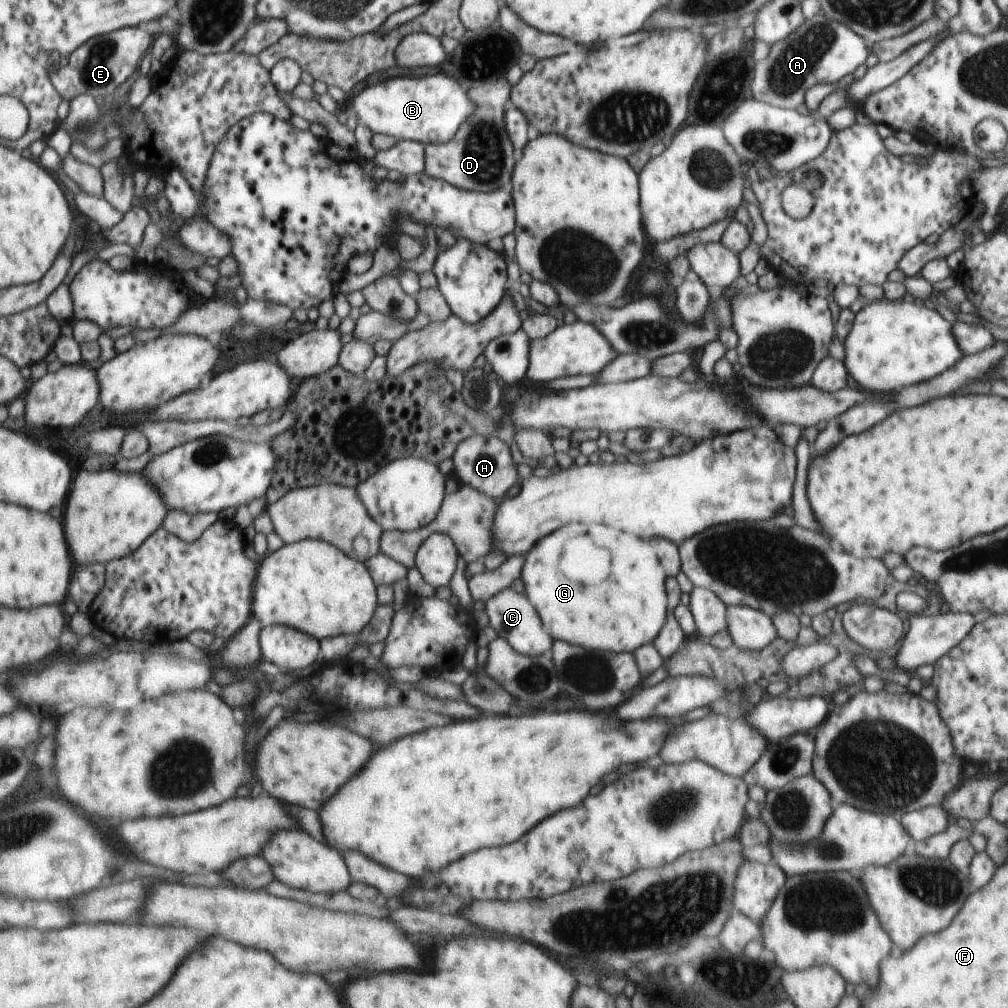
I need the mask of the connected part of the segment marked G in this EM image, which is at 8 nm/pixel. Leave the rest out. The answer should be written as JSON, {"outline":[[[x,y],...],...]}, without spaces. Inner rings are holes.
{"outline":[[[573,524],[554,530],[535,550],[529,549],[519,572],[525,595],[539,606],[543,614],[543,626],[555,634],[555,640],[577,644],[583,648],[605,652],[633,652],[643,644],[651,643],[662,630],[667,617],[665,574],[659,566],[657,552],[645,540],[633,534],[617,534],[607,526]]]}

